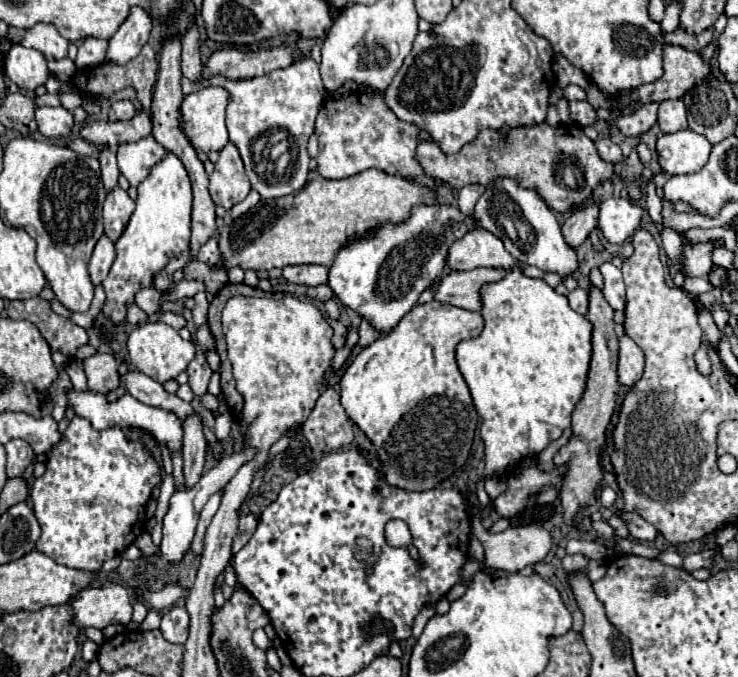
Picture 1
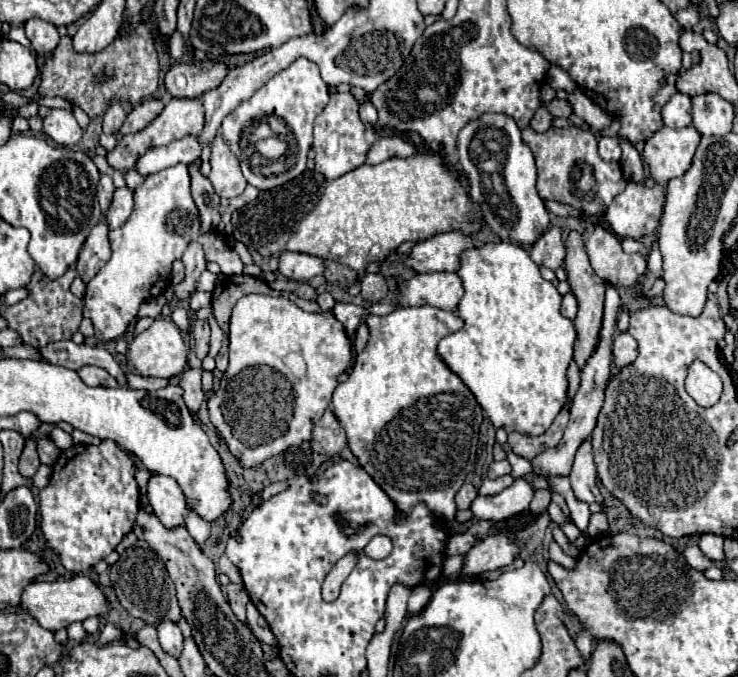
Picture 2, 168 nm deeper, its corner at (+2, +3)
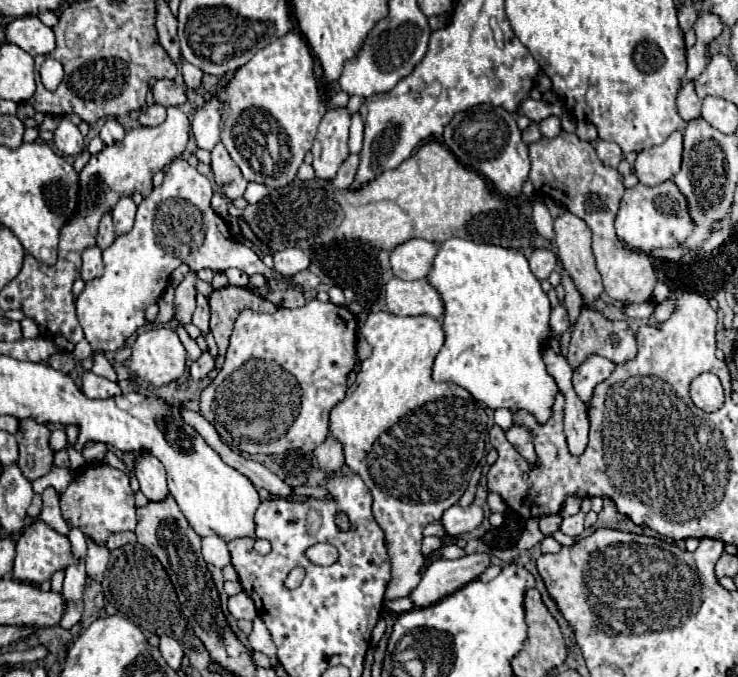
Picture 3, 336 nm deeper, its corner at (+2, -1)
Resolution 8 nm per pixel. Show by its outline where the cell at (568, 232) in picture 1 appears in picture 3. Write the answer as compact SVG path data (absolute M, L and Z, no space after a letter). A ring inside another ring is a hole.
M536 249L530 257L530 271L538 281L548 279L548 275L556 269L556 255L548 249Z

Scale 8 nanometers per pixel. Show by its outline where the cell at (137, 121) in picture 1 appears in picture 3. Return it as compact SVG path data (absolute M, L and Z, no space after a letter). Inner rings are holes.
M150 105L150 107L146 107L146 109L142 109L142 113L140 113L140 125L146 125L146 127L156 127L156 125L160 125L162 121L166 119L166 109L162 107L162 105Z

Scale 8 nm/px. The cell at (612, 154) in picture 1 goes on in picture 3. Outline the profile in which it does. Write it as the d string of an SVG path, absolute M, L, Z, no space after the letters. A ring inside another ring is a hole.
M598 141L596 143L596 153L598 153L600 161L608 167L618 167L618 163L624 157L622 149L616 143L610 143L610 141Z

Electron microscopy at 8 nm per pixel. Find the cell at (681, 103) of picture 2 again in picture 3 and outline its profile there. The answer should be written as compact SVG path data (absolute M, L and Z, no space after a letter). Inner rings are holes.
M688 81L678 93L678 113L680 113L680 117L684 121L700 117L700 105L702 105L702 99L698 99L698 95L694 91L694 81Z

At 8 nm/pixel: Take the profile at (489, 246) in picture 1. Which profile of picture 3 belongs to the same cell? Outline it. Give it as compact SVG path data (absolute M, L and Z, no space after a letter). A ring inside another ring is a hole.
M408 239L390 251L390 267L398 279L424 279L438 247L426 239Z

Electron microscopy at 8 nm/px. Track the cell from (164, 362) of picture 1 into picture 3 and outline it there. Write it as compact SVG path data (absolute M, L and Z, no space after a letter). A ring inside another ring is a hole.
M156 327L150 331L142 331L132 347L132 355L128 360L128 367L132 373L136 373L142 381L146 381L152 387L164 387L172 381L178 381L184 375L186 369L186 351L180 343L176 331L170 327Z

